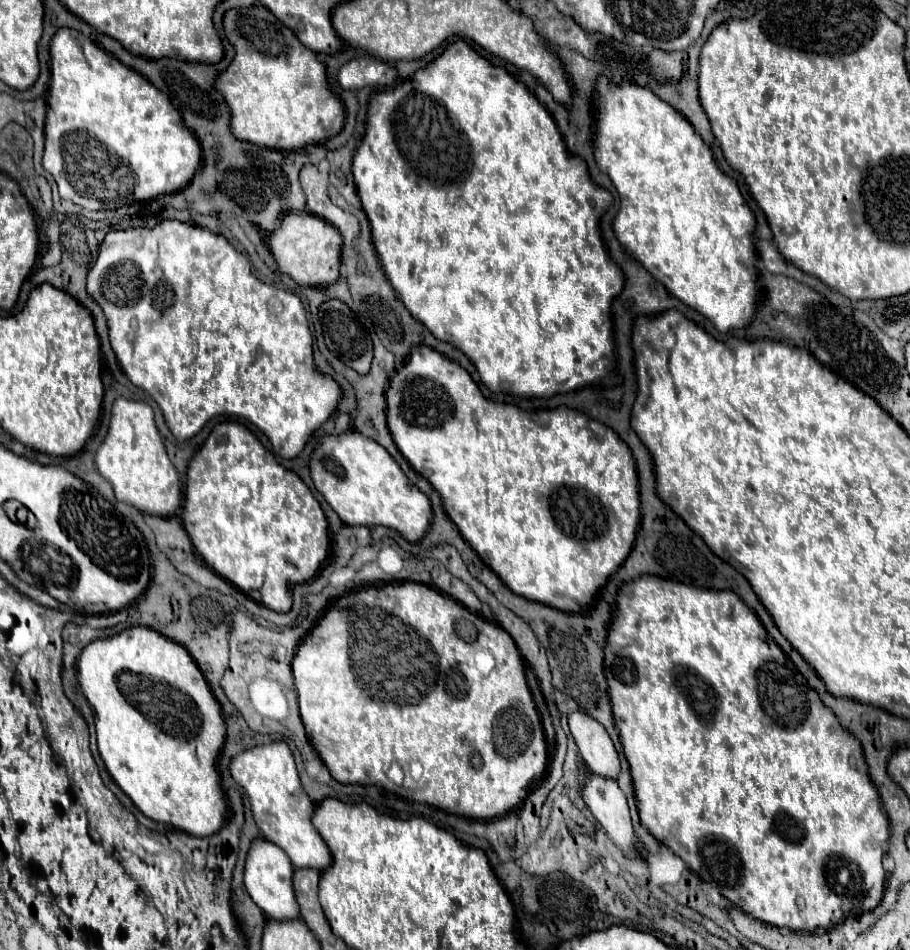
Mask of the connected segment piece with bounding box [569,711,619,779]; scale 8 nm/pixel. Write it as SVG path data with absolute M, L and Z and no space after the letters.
M575 711L569 715L569 729L585 765L599 775L615 779L619 773L619 757L611 737L603 731L603 725L595 723L589 715Z

